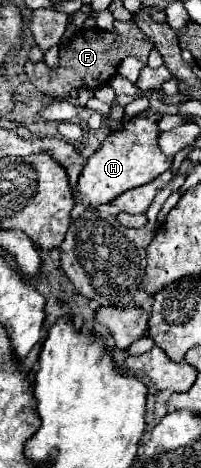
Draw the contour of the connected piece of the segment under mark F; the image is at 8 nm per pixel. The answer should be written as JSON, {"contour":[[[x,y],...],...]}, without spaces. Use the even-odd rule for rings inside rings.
{"contour":[[[117,22],[113,24],[113,30],[97,30],[97,28],[87,28],[87,30],[79,30],[69,44],[61,44],[59,46],[59,64],[57,68],[49,68],[43,60],[41,62],[31,62],[27,60],[25,64],[25,72],[31,80],[31,84],[51,96],[51,98],[59,98],[65,100],[69,98],[69,92],[73,88],[99,88],[99,86],[107,86],[107,82],[117,74],[117,68],[121,64],[123,58],[127,56],[135,56],[143,62],[147,62],[149,52],[153,50],[151,40],[139,30],[139,26],[135,22]]]}

